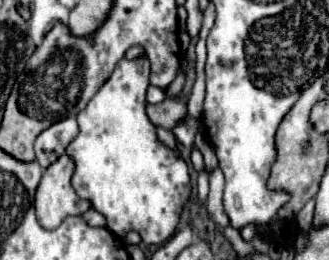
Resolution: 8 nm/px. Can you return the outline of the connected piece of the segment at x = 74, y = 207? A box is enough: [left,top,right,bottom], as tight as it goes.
[34,154,90,230]

